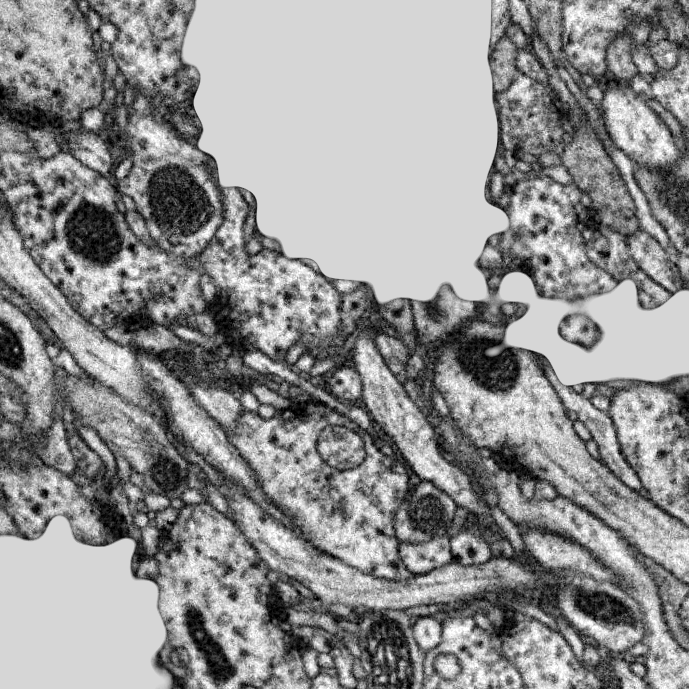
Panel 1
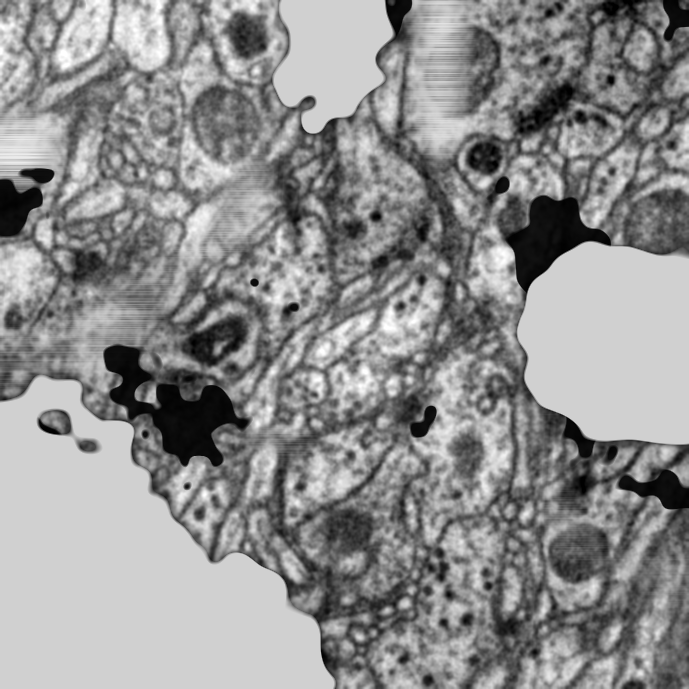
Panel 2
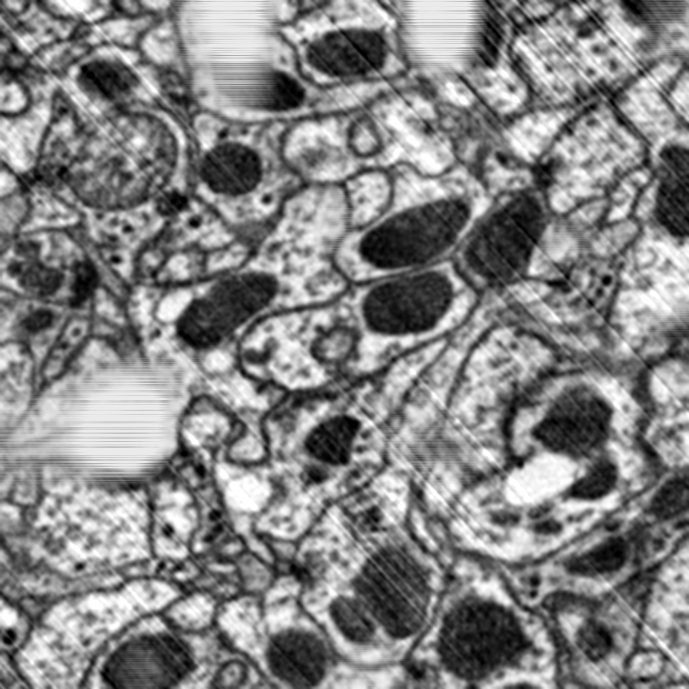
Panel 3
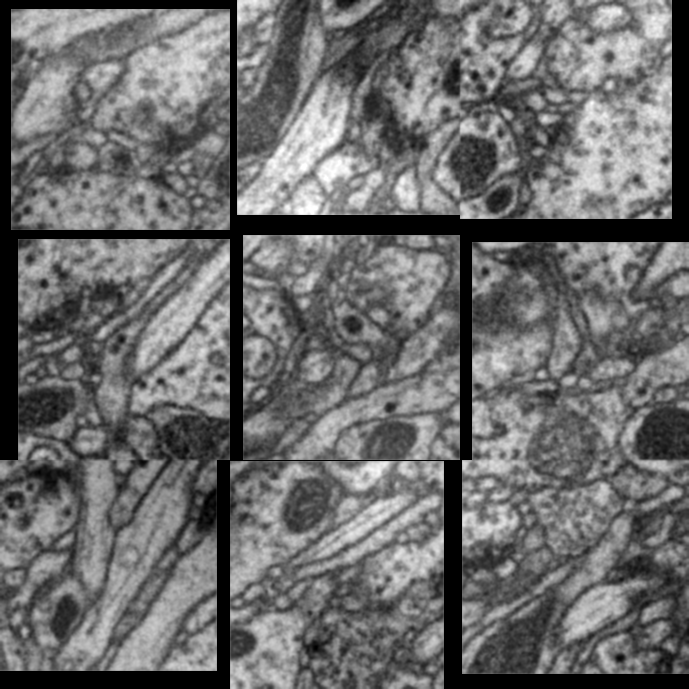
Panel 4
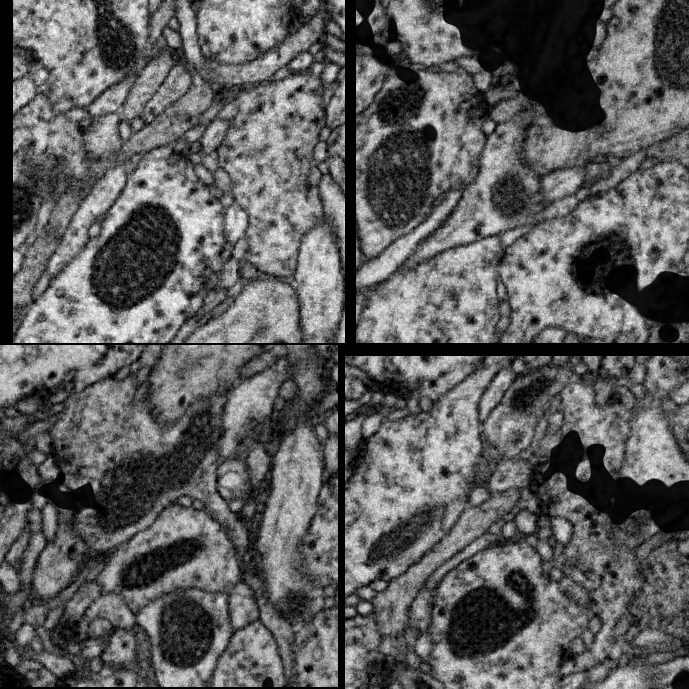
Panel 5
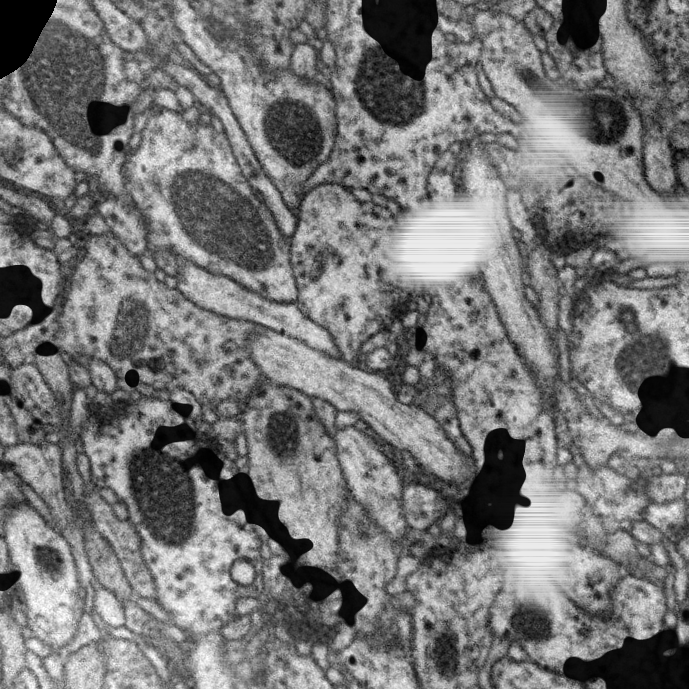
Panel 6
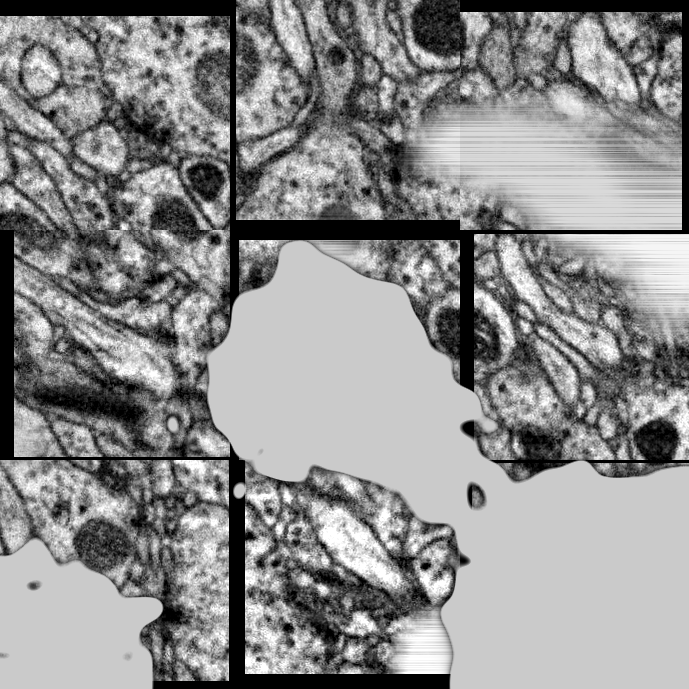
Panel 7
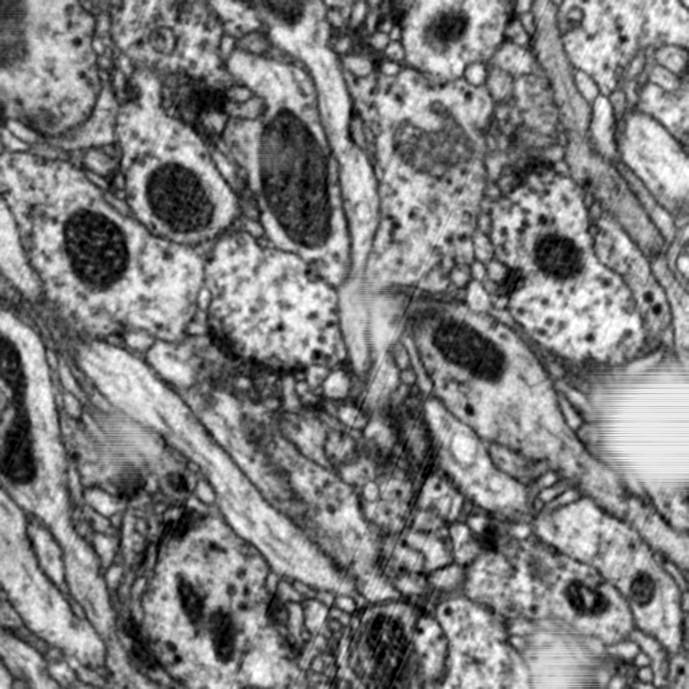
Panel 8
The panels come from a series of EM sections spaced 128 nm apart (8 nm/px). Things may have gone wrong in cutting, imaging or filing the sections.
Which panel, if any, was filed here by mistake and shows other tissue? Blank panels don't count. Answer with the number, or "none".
3

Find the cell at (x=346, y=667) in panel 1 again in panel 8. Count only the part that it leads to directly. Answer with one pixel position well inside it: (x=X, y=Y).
(x=316, y=615)

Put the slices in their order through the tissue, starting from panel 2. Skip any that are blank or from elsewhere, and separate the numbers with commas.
2, 7, 4, 1, 8, 6, 5

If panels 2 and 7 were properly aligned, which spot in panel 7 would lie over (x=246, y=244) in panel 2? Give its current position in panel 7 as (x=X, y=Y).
(x=450, y=253)

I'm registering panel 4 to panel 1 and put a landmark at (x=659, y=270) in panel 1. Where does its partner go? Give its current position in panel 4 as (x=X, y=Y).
(x=409, y=658)

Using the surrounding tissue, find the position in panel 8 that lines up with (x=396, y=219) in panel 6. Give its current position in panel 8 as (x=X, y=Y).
(x=209, y=329)

